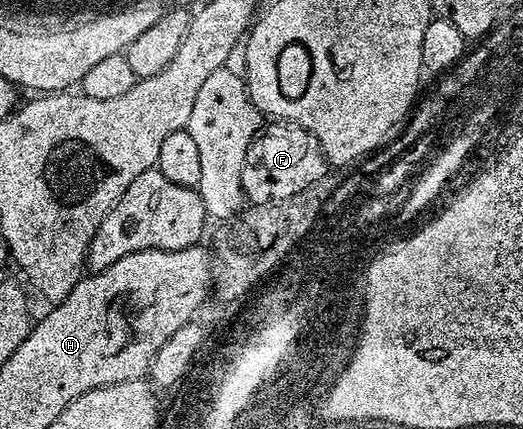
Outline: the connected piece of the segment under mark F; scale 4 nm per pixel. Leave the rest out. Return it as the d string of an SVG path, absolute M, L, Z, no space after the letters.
M265 123L250 142L242 162L241 186L245 201L249 205L275 204L318 182L325 170L324 152L310 130L301 124Z

